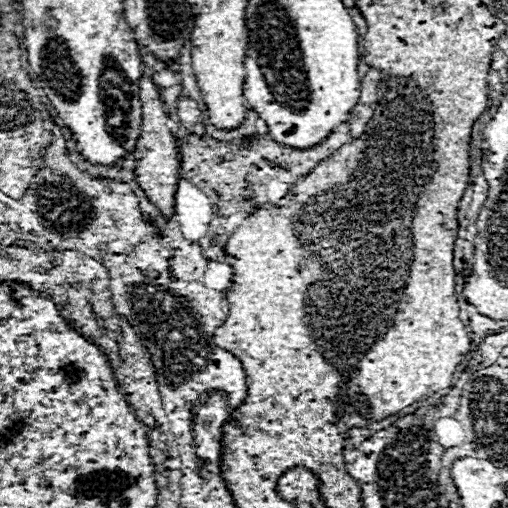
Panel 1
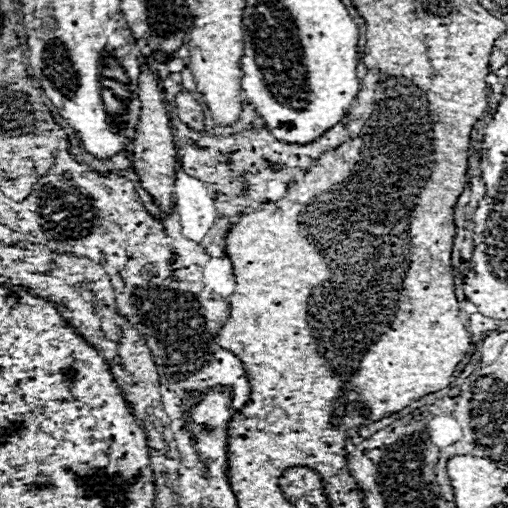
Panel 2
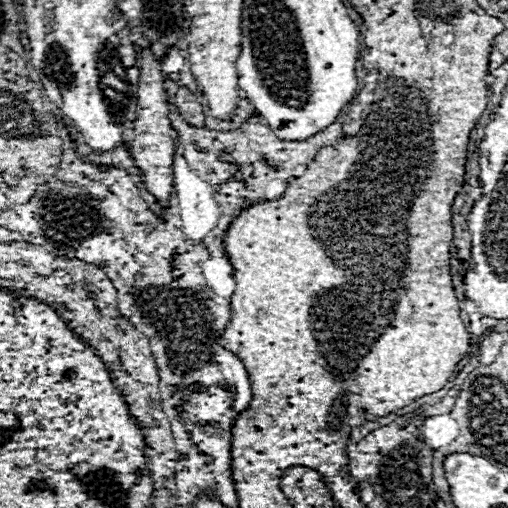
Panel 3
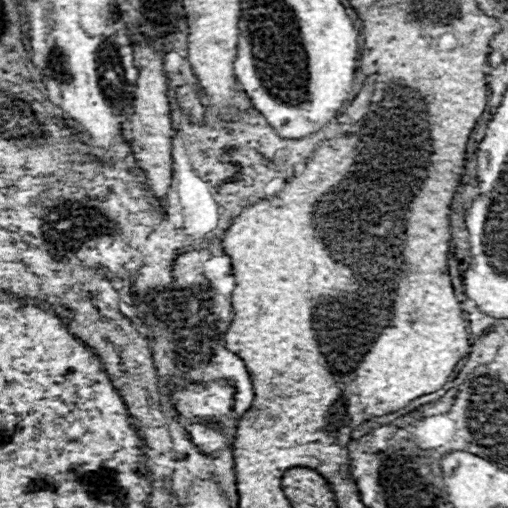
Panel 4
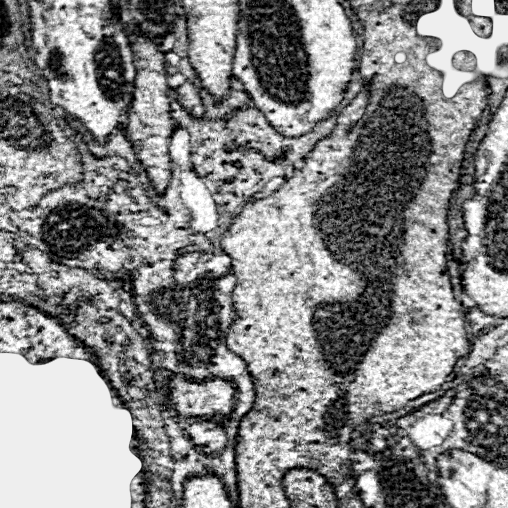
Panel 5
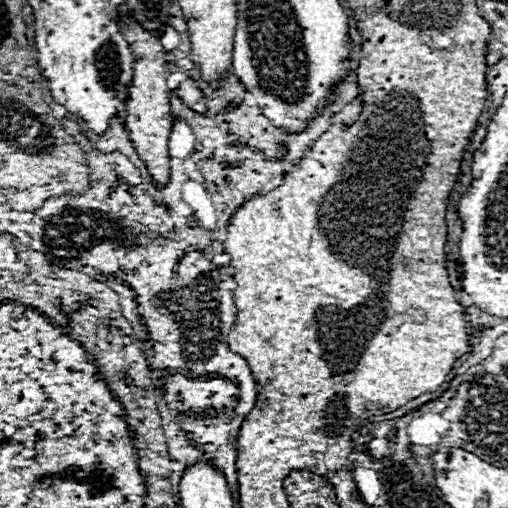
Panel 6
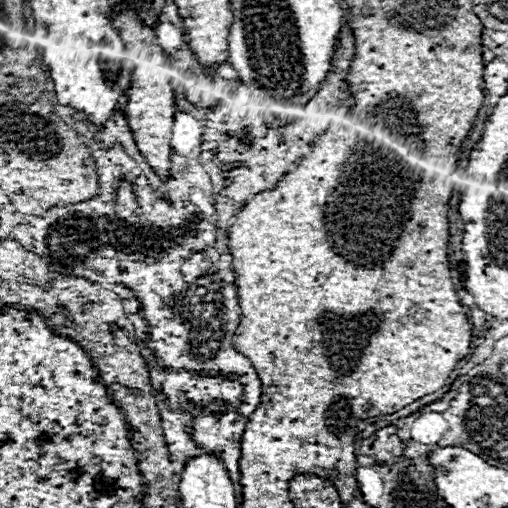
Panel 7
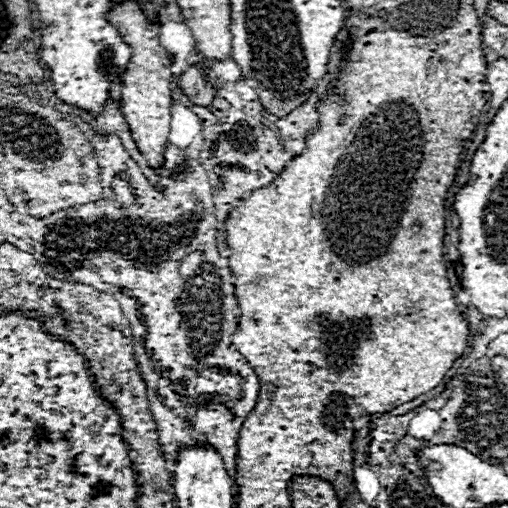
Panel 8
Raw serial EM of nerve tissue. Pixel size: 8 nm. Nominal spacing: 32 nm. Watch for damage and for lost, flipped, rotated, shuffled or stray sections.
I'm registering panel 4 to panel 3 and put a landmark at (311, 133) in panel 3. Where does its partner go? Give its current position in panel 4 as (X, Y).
(311, 133)

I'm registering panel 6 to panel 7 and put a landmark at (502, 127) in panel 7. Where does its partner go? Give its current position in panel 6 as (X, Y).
(505, 128)

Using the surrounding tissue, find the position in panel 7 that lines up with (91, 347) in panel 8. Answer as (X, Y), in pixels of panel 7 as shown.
(94, 348)

